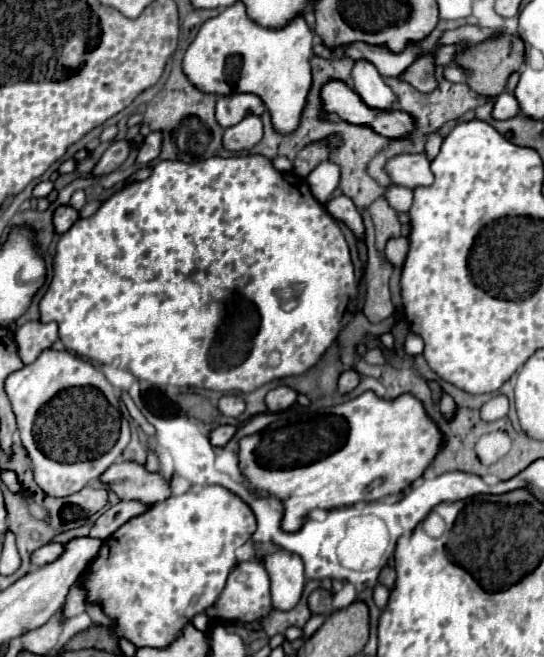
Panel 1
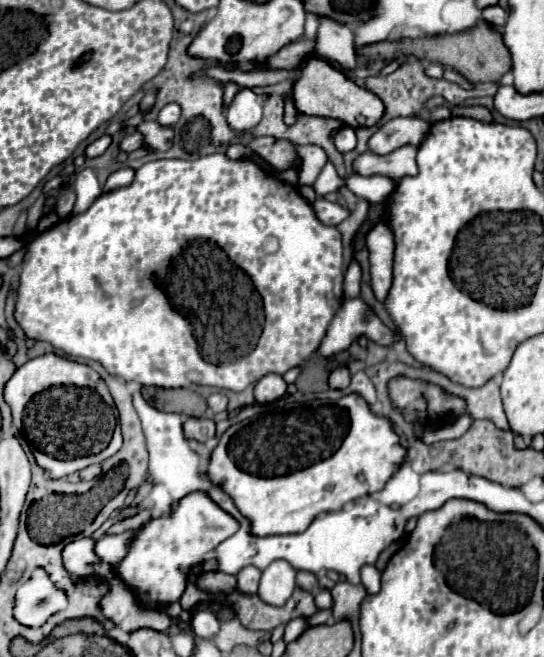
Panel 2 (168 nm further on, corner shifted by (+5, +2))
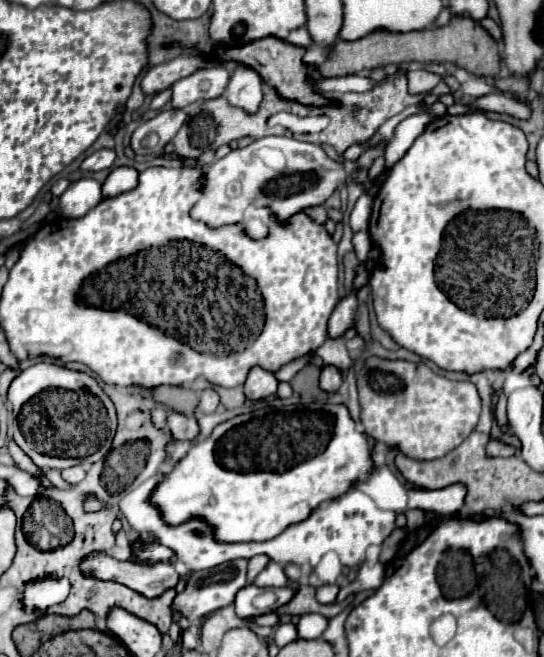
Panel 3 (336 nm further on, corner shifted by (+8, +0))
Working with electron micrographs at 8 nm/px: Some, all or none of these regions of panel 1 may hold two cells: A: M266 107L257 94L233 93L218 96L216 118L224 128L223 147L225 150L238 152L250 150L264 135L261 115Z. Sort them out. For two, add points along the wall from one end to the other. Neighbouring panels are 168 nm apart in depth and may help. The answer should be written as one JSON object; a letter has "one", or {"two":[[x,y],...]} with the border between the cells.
{"A":{"two":[[260,116],[253,112],[248,112],[236,123],[224,128]]}}

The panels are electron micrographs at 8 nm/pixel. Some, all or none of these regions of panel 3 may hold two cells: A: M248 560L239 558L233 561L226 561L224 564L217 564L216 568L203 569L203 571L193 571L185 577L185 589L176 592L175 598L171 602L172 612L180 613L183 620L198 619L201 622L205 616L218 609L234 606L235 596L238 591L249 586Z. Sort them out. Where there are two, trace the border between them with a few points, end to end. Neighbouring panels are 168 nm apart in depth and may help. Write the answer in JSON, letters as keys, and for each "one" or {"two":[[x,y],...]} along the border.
{"A":"one"}

